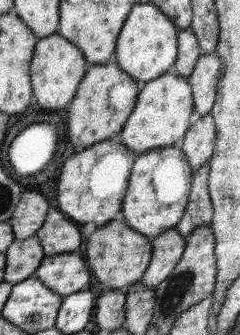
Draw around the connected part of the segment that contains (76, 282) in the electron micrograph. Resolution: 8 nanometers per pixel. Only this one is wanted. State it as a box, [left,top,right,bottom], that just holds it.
[33,251,91,297]

